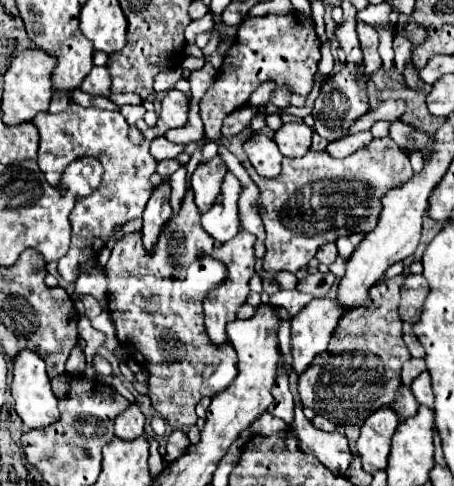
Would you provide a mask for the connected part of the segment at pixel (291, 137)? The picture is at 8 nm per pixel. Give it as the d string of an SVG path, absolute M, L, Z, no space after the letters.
M299 122L299 124L283 124L275 132L275 142L277 142L283 156L299 158L309 150L311 134L313 134L313 130L303 122Z

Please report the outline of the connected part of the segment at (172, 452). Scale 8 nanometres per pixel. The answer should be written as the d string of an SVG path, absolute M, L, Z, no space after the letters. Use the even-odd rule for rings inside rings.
M173 430L167 438L167 454L163 458L163 466L171 464L171 460L177 460L179 456L183 456L183 452L187 452L189 446L191 446L189 438L181 430Z

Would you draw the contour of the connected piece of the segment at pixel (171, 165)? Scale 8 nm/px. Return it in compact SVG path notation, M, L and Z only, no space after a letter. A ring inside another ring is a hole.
M165 159L158 163L156 172L162 176L171 176L181 165L182 164L178 162L177 159Z

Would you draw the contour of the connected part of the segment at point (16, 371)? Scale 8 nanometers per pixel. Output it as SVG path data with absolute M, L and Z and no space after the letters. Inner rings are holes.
M23 350L19 352L19 356L13 358L11 394L15 398L15 412L25 422L27 428L45 428L61 416L57 410L57 398L51 390L51 380L45 372L45 362L31 350Z

